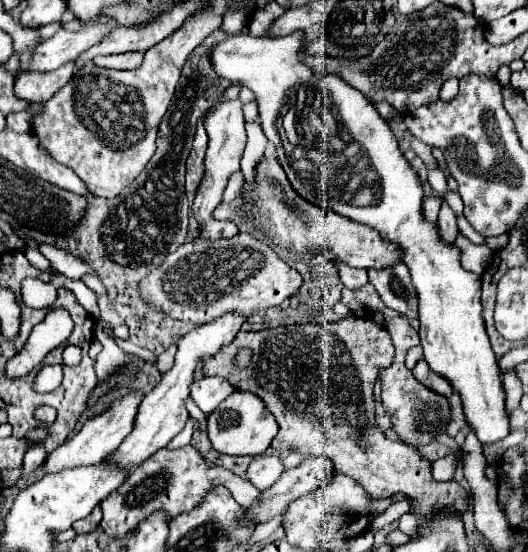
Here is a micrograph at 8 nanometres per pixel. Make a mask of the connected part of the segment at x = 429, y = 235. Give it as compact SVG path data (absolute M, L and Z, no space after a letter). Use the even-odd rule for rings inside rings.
M302 31L290 33L286 37L252 37L248 33L240 33L240 35L230 35L222 43L218 43L210 51L210 59L212 59L212 65L220 77L230 79L232 83L242 83L256 95L258 121L262 125L262 131L264 131L266 139L276 145L276 155L288 175L288 181L306 201L310 201L318 207L332 209L336 213L350 217L354 221L360 221L364 225L370 225L372 229L378 229L378 233L382 235L384 241L398 245L398 249L402 251L402 261L406 263L410 277L412 277L412 285L418 293L418 319L420 319L420 341L422 341L420 345L424 349L426 363L430 365L432 371L442 373L442 377L446 377L452 383L452 387L460 393L468 425L476 431L476 437L480 439L480 443L496 443L498 439L504 439L510 433L510 425L508 425L508 413L504 409L504 391L502 391L502 381L500 381L500 373L498 373L498 361L490 347L490 339L488 339L486 325L482 319L480 275L466 271L462 267L460 249L456 247L456 243L446 243L440 235L438 223L430 223L424 217L422 179L420 179L418 171L402 155L392 129L380 117L380 113L376 111L372 101L368 101L362 93L358 93L358 89L346 85L342 79L338 79L332 73L324 73L322 77L318 77L306 63L302 63L302 59L300 59L302 49L304 49L304 33ZM294 89L298 89L296 101L306 101L306 105L302 105L302 109L306 109L306 121L310 121L310 125L316 125L316 135L322 137L322 133L326 133L326 129L338 129L338 121L342 121L342 129L346 129L346 133L350 133L350 141L354 141L354 145L358 145L358 149L362 149L362 157L366 157L366 165L370 165L370 173L374 173L374 177L370 177L370 189L374 189L372 205L354 205L354 201L330 201L330 197L318 197L318 193L310 193L310 189L306 189L306 185L302 185L302 181L298 181L298 173L294 173L294 165L290 165L290 161L286 161L282 133L278 133L278 117L282 117L282 109L288 109L290 105L294 105Z

